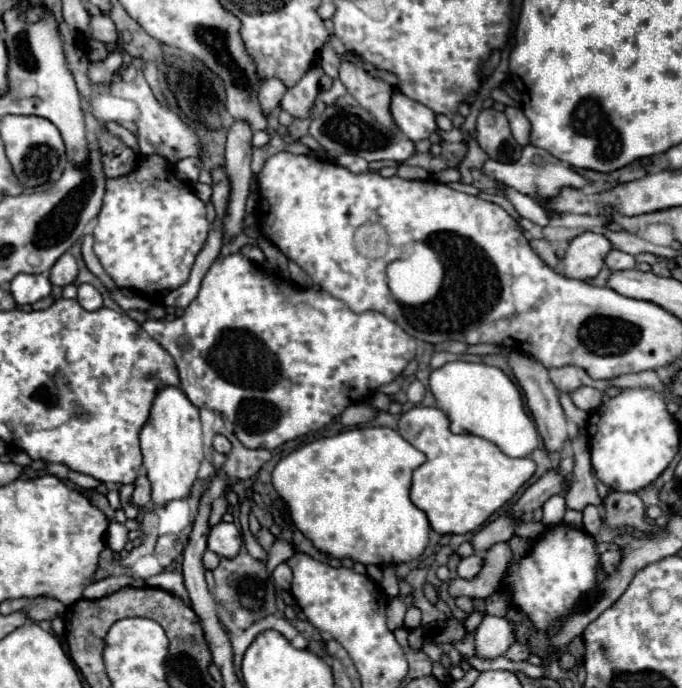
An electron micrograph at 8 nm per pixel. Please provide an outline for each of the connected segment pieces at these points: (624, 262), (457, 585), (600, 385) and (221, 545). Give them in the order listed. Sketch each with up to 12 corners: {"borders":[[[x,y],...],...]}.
{"borders":[[[611,250],[605,258],[607,268],[635,268],[635,258],[621,250]],[[507,542],[483,552],[483,568],[471,578],[453,578],[453,598],[489,598],[501,588],[511,562]],[[553,368],[549,378],[559,392],[581,386],[601,392],[607,381],[591,380],[581,368]],[[231,522],[209,532],[207,548],[221,558],[235,558],[243,546],[241,532]]]}

